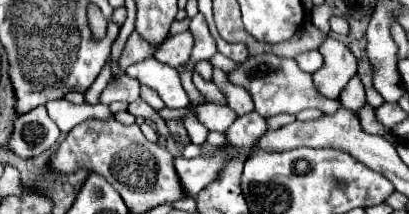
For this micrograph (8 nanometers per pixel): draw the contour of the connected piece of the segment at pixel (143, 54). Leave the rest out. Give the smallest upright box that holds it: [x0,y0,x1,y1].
[120,31,160,69]

